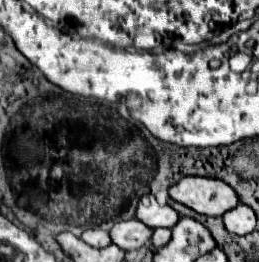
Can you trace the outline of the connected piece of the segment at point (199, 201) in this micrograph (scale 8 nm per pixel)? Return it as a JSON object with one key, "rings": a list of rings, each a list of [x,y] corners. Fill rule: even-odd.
{"rings":[[[185,176],[167,190],[169,198],[205,216],[223,216],[225,210],[239,204],[231,186],[217,178]]]}

